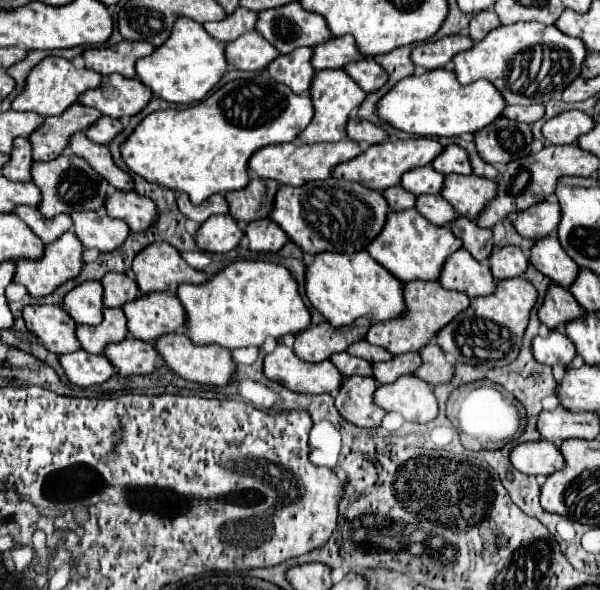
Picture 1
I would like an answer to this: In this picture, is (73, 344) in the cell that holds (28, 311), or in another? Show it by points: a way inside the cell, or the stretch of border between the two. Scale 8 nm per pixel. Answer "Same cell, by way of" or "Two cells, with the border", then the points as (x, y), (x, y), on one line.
Same cell, by way of (34, 317)

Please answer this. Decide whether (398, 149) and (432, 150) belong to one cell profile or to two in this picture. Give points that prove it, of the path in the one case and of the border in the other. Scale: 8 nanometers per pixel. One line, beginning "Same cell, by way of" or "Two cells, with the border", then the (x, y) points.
Same cell, by way of (421, 150)

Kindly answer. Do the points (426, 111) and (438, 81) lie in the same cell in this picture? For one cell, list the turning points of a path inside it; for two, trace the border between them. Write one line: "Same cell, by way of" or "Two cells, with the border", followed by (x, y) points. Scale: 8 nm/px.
Same cell, by way of (430, 96)

